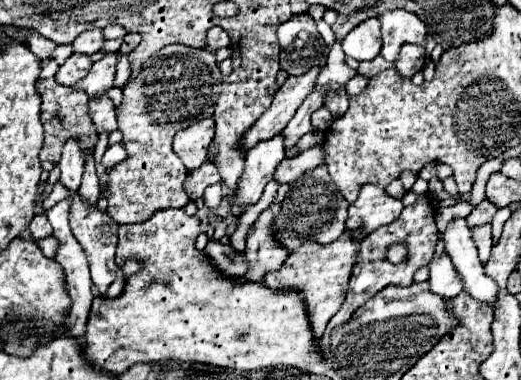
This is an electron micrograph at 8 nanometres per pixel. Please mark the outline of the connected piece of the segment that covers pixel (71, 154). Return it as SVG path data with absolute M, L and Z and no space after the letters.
M67 139L57 167L61 169L61 183L71 191L79 189L81 175L83 175L83 161L85 157L79 143L75 139Z

